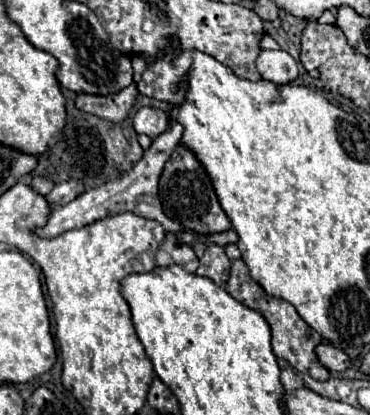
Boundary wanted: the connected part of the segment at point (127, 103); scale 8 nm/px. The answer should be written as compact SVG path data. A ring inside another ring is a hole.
M137 78L135 82L117 92L117 94L109 94L109 96L95 96L95 94L77 94L77 108L83 110L83 112L89 112L89 114L95 114L103 120L109 120L109 122L123 122L133 106L133 100L137 96Z

